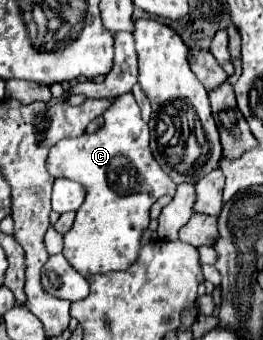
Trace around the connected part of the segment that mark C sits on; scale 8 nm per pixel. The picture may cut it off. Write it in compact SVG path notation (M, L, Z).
M125 93L113 101L113 105L103 113L103 127L97 133L87 134L78 138L59 141L51 147L47 157L47 171L53 177L67 177L85 187L85 201L77 211L73 227L65 233L63 255L67 261L83 275L107 273L107 271L123 271L135 259L141 247L141 233L149 225L149 209L161 195L175 195L175 183L169 175L157 165L151 147L149 147L149 127L141 119L139 105L135 103L133 93Z

